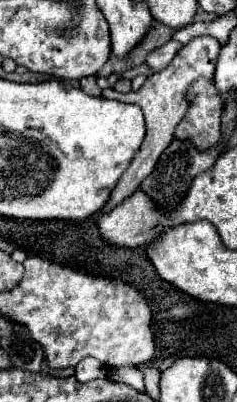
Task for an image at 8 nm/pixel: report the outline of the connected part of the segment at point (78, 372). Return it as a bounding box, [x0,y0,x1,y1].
[75,357,107,381]

